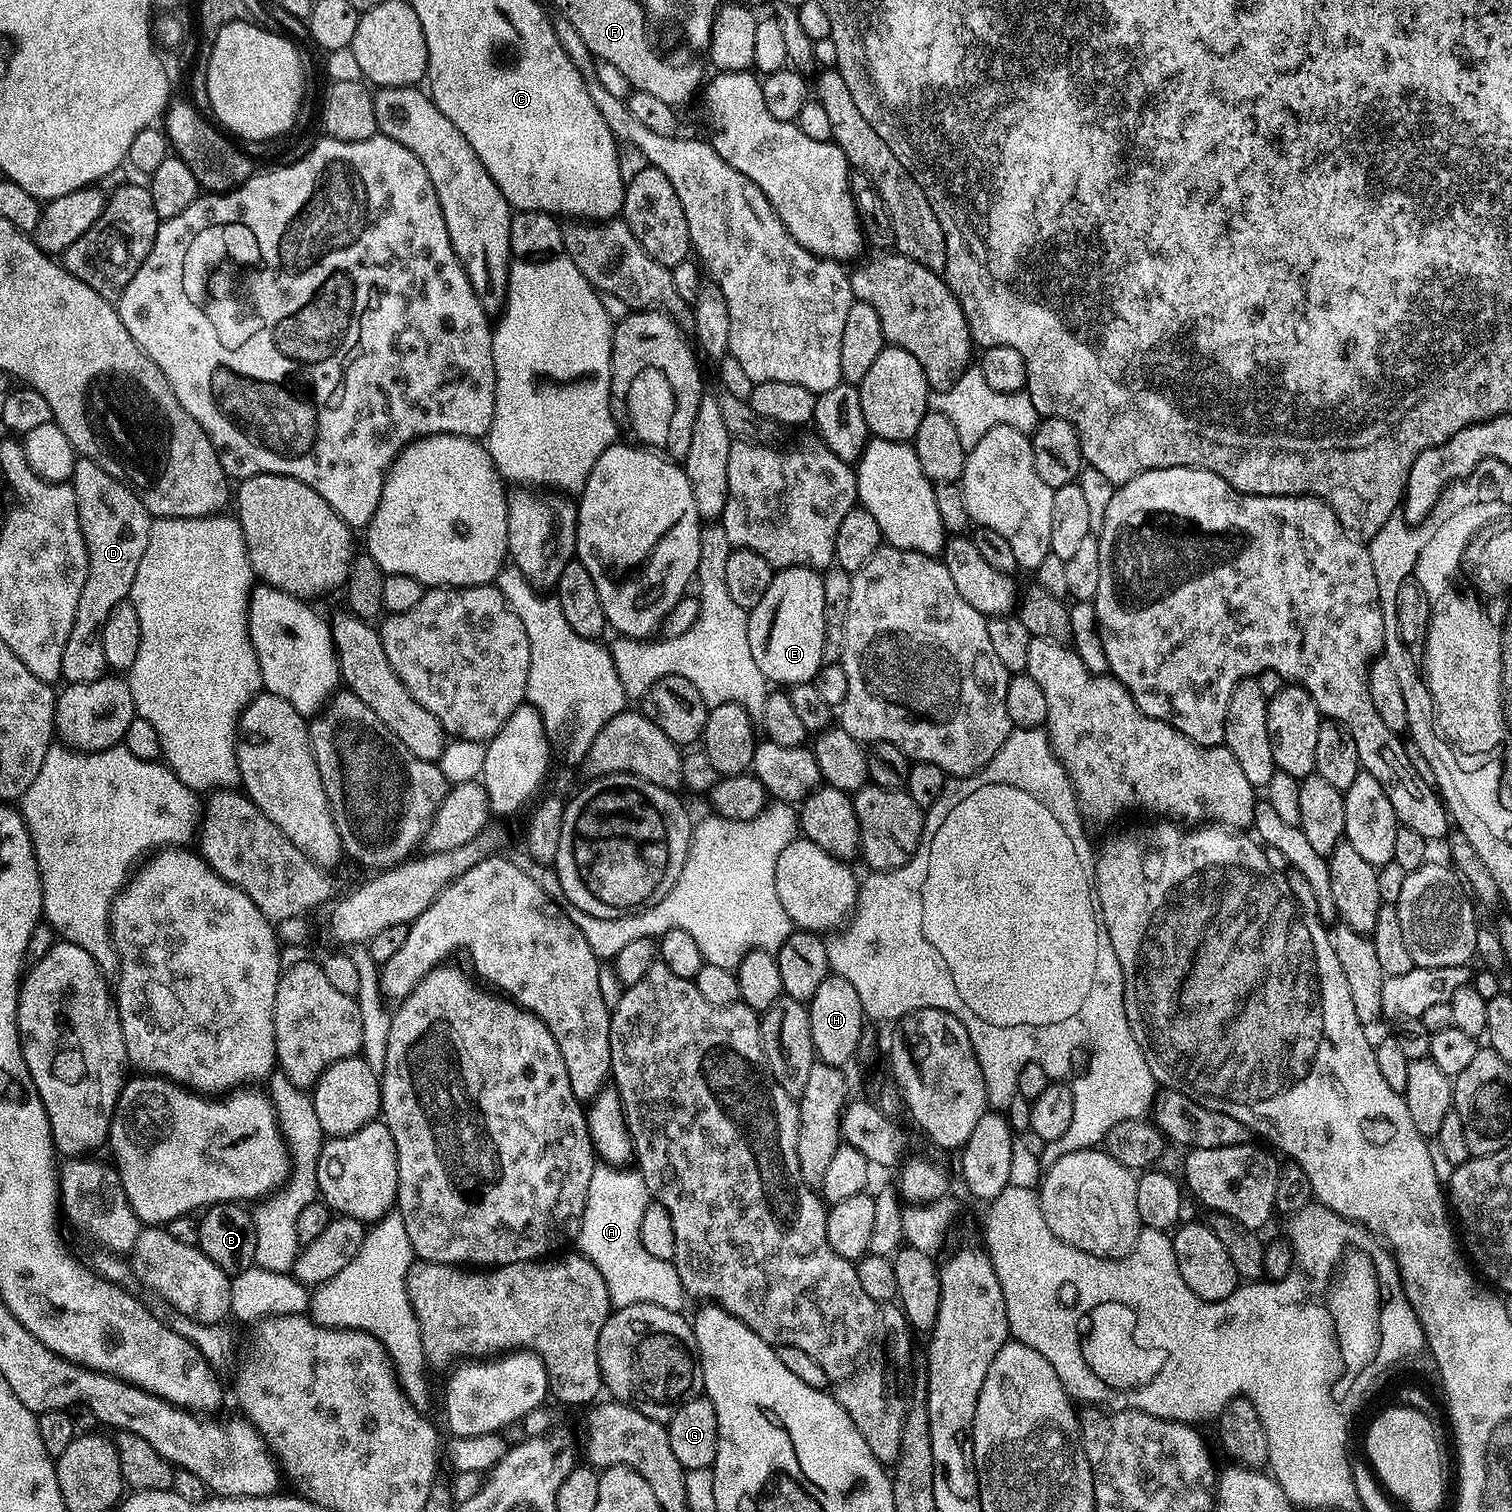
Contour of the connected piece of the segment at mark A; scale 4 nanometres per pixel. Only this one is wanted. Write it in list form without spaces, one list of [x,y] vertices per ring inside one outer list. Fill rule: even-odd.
[[[597,1163],[575,1247],[580,1247],[577,1248],[579,1255],[598,1266],[598,1274],[602,1274],[602,1282],[606,1282],[613,1309],[653,1304],[662,1306],[662,1310],[683,1313],[686,1293],[675,1263],[654,1258],[640,1241],[642,1214],[650,1200],[649,1193],[641,1188],[642,1180],[631,1167]]]

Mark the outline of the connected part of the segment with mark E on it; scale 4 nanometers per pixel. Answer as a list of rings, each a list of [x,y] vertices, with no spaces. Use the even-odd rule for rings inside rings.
[[[781,568],[770,582],[770,590],[762,597],[762,602],[748,612],[748,637],[750,654],[764,677],[776,686],[793,684],[811,684],[824,664],[824,595],[822,586],[824,577],[814,568]]]

